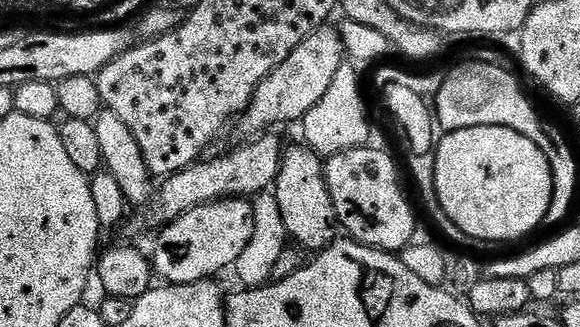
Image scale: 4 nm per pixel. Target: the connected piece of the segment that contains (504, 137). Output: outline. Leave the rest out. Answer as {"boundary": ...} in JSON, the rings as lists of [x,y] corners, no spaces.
{"boundary":[[[466,127],[465,129],[453,129],[445,132],[439,138],[435,146],[436,162],[434,163],[434,187],[437,189],[437,199],[442,205],[442,211],[453,221],[461,233],[465,233],[473,242],[475,241],[516,241],[519,237],[524,237],[527,233],[532,233],[541,224],[545,224],[550,203],[552,202],[552,168],[546,159],[546,155],[526,135],[518,131],[510,131],[510,127]]]}

